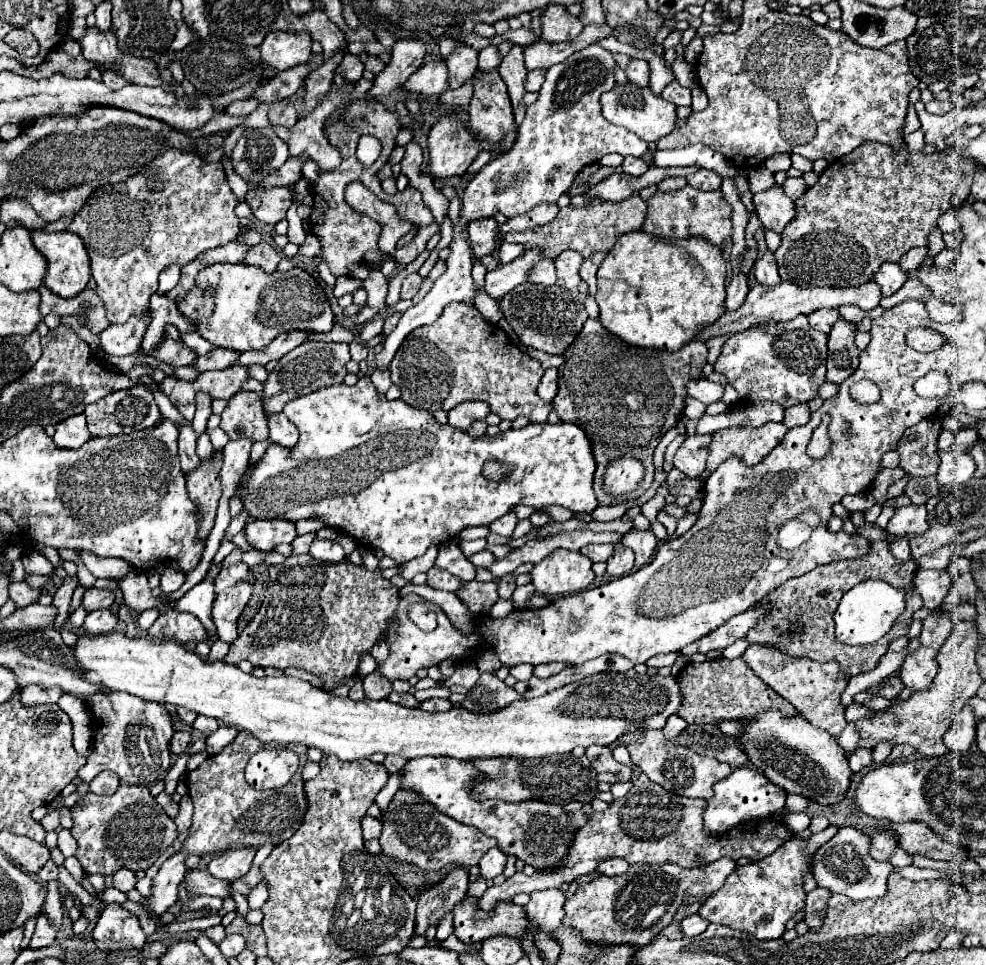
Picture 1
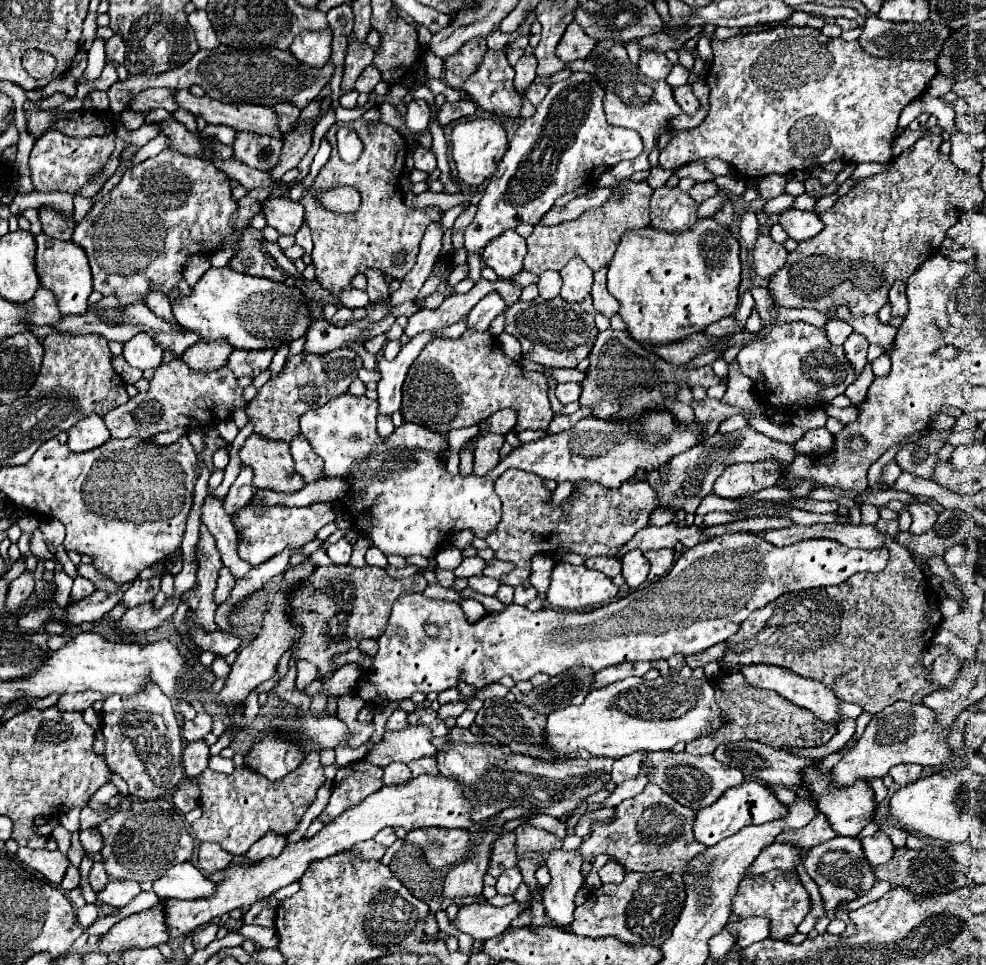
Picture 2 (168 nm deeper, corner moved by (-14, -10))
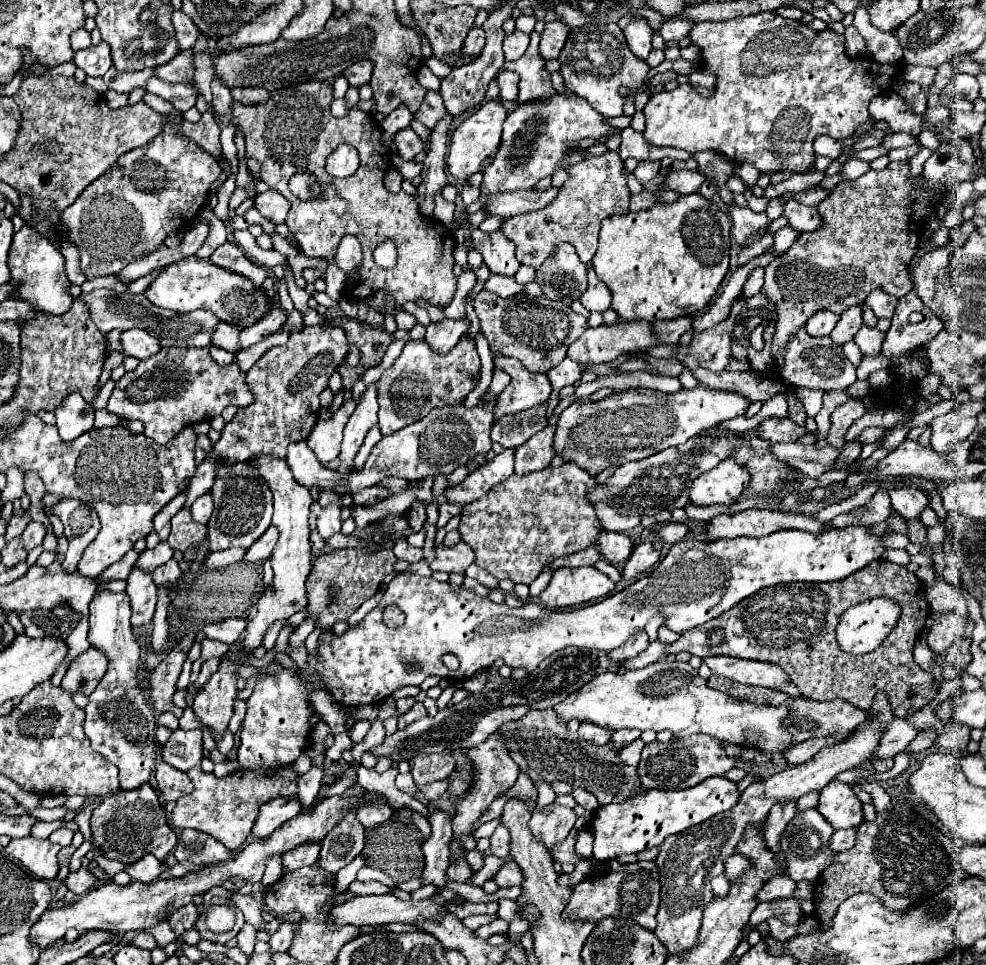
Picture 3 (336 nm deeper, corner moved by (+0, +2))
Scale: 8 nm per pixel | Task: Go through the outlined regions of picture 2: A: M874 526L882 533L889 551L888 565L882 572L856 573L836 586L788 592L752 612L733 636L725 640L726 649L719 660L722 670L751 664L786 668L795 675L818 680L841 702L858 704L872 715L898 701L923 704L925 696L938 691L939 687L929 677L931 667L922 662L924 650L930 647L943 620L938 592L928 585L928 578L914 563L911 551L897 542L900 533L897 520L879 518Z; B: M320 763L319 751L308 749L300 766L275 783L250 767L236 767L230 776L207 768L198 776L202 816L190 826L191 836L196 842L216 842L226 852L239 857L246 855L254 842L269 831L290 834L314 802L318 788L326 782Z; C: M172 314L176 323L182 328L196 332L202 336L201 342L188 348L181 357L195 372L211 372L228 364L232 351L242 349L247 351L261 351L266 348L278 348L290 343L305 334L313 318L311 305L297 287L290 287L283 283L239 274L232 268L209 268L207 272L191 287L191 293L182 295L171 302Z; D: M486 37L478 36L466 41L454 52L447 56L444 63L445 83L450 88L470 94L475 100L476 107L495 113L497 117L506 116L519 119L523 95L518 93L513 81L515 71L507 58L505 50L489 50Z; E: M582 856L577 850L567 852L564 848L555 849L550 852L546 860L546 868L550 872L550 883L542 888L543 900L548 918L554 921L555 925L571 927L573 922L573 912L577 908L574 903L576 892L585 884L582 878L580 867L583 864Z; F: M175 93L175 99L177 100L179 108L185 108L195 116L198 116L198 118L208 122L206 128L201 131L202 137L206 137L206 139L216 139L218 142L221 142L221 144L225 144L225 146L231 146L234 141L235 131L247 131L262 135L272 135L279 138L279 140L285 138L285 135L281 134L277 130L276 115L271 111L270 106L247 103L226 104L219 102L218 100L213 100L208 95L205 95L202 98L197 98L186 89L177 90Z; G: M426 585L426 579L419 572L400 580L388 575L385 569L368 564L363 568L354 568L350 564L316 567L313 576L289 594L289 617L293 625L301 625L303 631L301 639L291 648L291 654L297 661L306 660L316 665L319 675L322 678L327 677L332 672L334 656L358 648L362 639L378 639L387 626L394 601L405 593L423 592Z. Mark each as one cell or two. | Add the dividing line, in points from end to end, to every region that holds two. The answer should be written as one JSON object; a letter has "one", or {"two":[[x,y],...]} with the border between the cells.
{"A":"one","B":"one","C":{"two":[[203,340],[222,338],[235,348]]},"D":{"two":[[488,49],[482,56],[481,62],[461,84],[462,90]]},"E":"one","F":{"two":[[208,124],[225,124],[235,130]]},"G":"one"}

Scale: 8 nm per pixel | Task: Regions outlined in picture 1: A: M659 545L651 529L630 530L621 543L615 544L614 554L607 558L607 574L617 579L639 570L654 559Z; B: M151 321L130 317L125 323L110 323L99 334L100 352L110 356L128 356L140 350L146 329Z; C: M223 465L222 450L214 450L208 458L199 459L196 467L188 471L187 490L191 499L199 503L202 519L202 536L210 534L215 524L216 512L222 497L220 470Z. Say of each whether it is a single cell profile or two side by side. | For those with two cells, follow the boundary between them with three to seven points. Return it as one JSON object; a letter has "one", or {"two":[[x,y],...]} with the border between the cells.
{"A":{"two":[[621,543],[629,548],[634,555],[633,570]]},"B":"one","C":"one"}

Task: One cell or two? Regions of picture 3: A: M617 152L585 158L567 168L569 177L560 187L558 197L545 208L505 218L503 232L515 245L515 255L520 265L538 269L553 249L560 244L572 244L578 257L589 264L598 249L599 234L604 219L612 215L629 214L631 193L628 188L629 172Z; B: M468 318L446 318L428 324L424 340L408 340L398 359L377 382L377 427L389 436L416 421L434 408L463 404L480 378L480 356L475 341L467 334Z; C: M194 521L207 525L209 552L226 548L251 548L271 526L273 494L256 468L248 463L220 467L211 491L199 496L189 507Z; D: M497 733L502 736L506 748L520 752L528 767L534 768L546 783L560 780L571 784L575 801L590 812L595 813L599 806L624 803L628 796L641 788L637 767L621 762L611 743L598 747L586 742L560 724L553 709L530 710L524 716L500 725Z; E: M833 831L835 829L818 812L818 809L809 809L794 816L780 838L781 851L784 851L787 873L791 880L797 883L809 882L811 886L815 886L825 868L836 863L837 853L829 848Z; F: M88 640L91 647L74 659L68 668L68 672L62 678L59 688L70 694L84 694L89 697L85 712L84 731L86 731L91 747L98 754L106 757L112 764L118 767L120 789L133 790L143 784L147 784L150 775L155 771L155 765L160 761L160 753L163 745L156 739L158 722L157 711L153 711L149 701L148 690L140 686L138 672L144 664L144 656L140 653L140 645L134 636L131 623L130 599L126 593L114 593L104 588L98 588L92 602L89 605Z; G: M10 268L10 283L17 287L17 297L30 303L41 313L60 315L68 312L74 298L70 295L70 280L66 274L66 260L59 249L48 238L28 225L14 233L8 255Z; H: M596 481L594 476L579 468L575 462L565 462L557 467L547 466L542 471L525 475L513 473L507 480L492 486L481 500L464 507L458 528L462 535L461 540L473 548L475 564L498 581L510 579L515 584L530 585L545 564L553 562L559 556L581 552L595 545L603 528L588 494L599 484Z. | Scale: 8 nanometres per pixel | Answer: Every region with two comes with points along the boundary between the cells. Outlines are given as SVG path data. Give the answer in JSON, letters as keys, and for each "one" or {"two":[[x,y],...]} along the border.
{"A":"one","B":{"two":[[466,333],[448,351],[442,353],[433,349],[426,339]]},"C":{"two":[[211,491],[213,509],[207,524]]},"D":{"two":[[573,788],[577,786],[585,788],[595,797],[599,805]]},"E":"one","F":{"two":[[91,647],[95,647],[106,656],[107,664],[106,671],[89,696]]},"G":"one","H":"one"}

